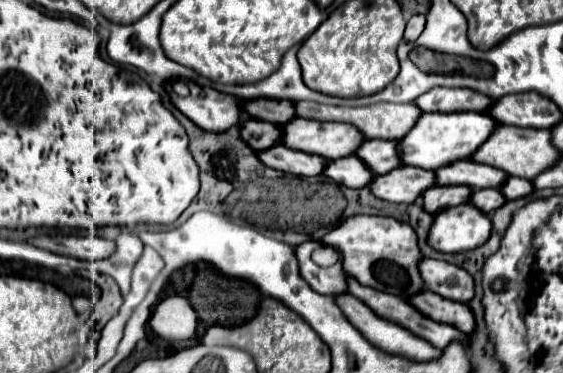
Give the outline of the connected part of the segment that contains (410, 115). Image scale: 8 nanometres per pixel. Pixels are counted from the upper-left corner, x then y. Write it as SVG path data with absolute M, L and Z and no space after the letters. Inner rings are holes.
M295 102L297 108L297 116L301 118L311 118L311 120L321 120L321 122L345 122L351 124L355 128L359 128L359 132L367 138L383 138L383 140L399 140L403 138L413 124L417 122L417 118L421 116L421 110L413 104L387 104L387 102L379 102L379 104L371 104L371 106L363 106L363 108L347 108L347 106L325 106L319 102Z

